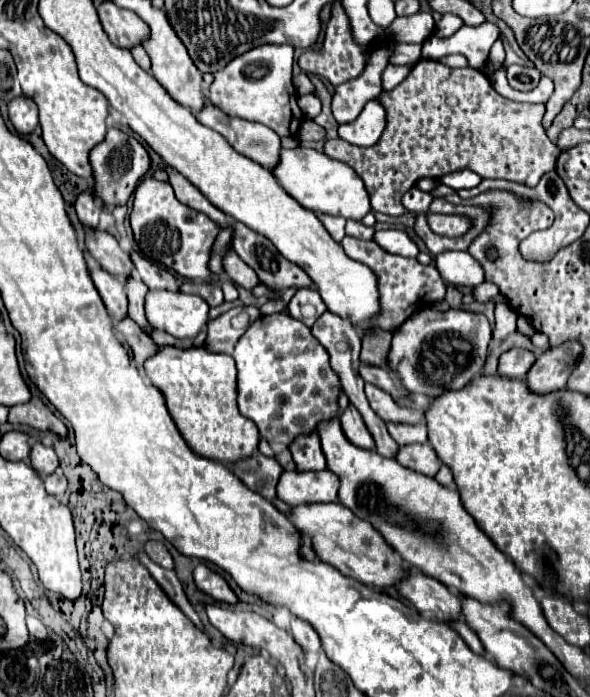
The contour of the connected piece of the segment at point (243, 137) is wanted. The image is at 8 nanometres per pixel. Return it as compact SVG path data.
M205 97L205 105L201 111L195 113L199 123L217 131L227 143L245 157L253 159L255 163L263 165L265 169L275 169L279 163L281 139L279 135L261 123L251 123L239 117L227 117L221 109L215 109L211 101Z

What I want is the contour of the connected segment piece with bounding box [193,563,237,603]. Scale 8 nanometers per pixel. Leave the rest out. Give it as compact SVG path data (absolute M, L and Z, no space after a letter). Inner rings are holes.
M205 563L197 565L193 575L195 575L197 587L203 593L207 593L209 597L213 597L215 601L227 601L227 603L235 603L237 601L237 595L233 593L229 583L223 579L223 575L219 575L217 571L209 569Z

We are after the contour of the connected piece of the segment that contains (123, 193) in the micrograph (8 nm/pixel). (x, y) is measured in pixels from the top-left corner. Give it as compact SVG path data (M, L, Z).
M113 127L113 129L107 131L105 141L99 143L91 151L91 165L95 169L95 195L107 207L115 207L115 205L127 203L127 199L135 191L135 187L141 181L141 177L149 171L151 157L147 153L147 149L143 147L143 143L135 135Z

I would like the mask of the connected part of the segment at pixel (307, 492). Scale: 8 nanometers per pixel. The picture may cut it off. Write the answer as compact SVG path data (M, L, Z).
M283 471L277 483L277 497L287 505L337 501L339 479L331 471Z

